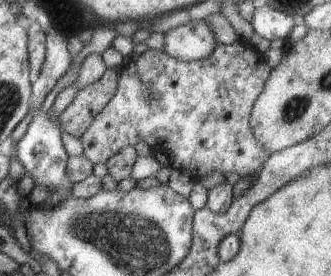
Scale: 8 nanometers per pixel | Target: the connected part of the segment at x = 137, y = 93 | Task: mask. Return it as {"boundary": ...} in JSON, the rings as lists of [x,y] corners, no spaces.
{"boundary":[[[240,41],[232,45],[218,43],[210,56],[198,61],[180,61],[166,52],[153,49],[148,49],[141,55],[133,55],[119,69],[118,88],[114,97],[80,138],[83,156],[92,165],[105,164],[116,152],[122,148],[135,147],[140,140],[146,142],[148,147],[159,141],[160,146],[164,146],[164,152],[168,150],[171,168],[189,172],[196,180],[206,179],[216,170],[224,176],[228,173],[240,174],[242,177],[260,172],[271,153],[254,138],[250,118],[270,74],[265,56],[251,44]]]}

